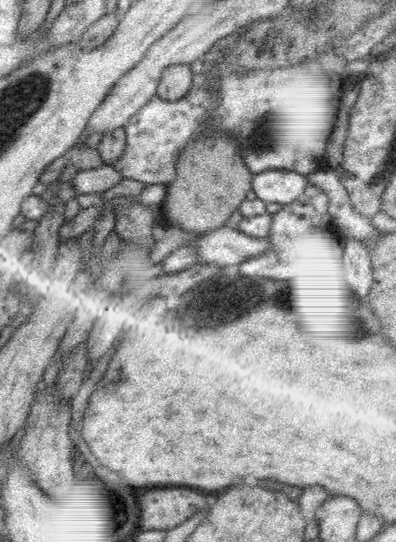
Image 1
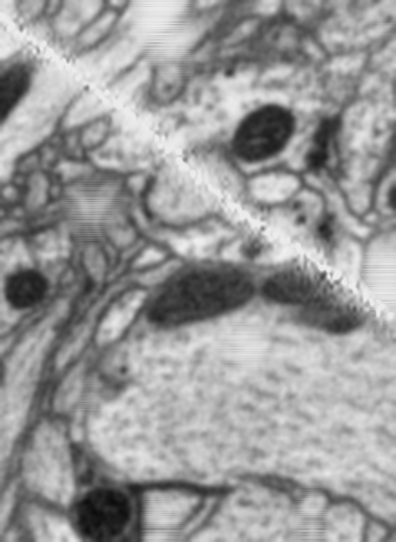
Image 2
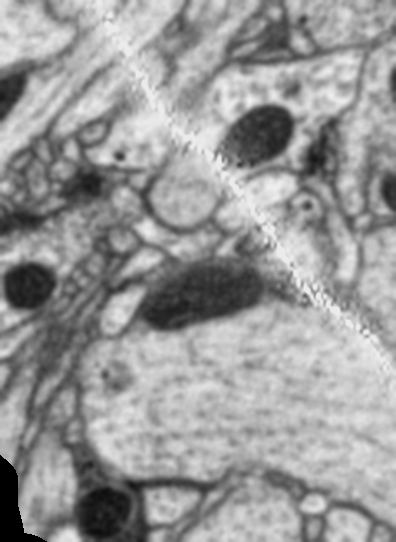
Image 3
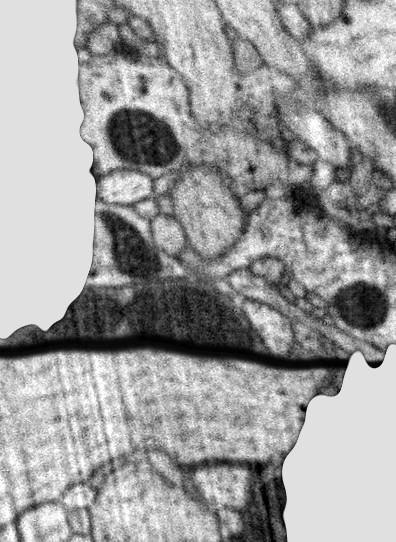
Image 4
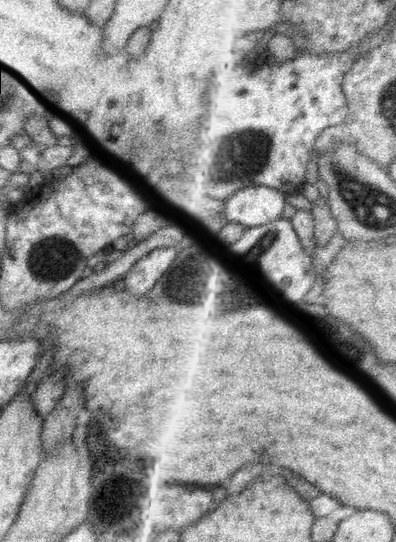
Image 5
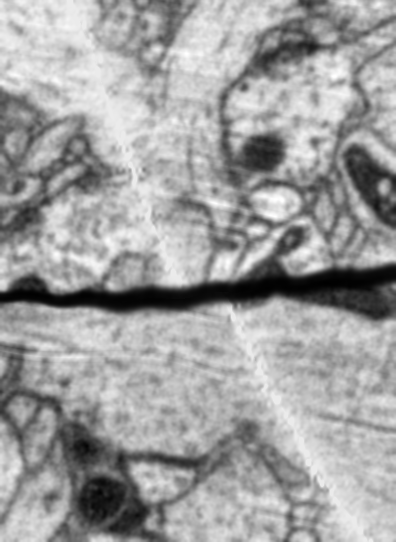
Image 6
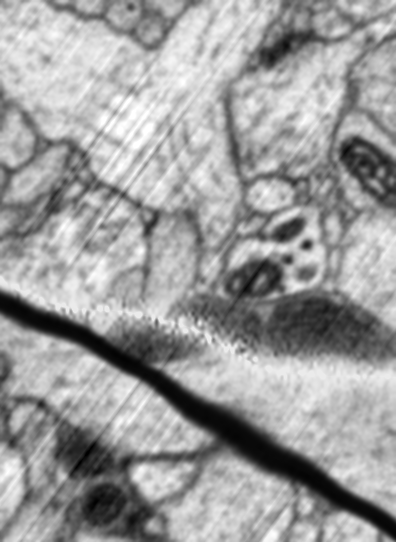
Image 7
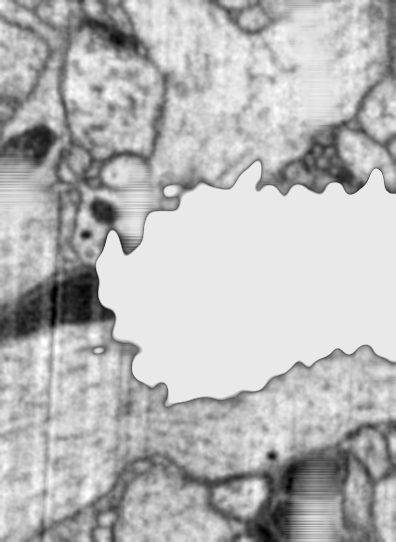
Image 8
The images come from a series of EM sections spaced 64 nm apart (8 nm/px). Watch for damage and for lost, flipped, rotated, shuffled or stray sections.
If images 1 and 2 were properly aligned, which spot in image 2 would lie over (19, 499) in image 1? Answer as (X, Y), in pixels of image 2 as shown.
(22, 499)

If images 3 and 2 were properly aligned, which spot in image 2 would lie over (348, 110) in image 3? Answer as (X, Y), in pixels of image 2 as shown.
(351, 108)

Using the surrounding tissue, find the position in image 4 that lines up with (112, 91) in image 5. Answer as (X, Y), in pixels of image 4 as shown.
(272, 97)

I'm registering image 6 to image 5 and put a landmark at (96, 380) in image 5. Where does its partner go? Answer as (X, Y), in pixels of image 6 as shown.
(74, 382)

